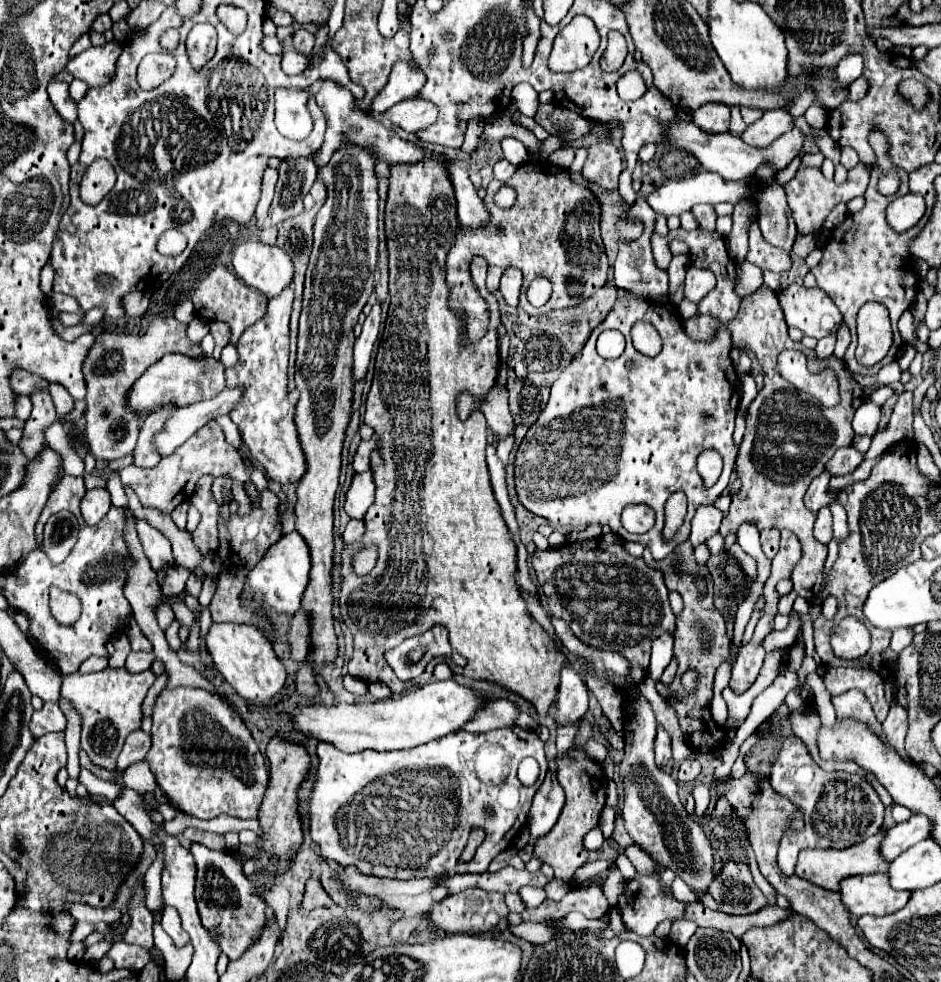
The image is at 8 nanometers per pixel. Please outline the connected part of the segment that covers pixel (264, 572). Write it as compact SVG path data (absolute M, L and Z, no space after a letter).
M294 530L290 534L284 534L266 554L262 560L246 574L244 590L240 594L240 600L244 604L260 604L262 608L272 608L276 614L294 614L300 610L302 594L306 592L308 580L310 580L310 550L306 548L304 538Z

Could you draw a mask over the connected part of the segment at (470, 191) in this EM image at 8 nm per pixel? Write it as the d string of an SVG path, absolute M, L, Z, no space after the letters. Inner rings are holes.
M450 162L448 168L450 180L456 190L458 202L458 220L464 228L482 228L490 222L490 212L486 210L482 198L478 196L474 184L468 178L468 170L464 162Z

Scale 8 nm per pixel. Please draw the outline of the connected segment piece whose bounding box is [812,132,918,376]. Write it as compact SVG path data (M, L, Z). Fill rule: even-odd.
M872 132L870 134L870 146L874 148L874 152L878 156L878 164L870 172L870 184L868 184L868 190L864 194L866 196L866 206L858 214L848 216L840 226L836 226L832 230L826 246L822 248L824 258L820 260L820 264L816 268L812 268L812 274L816 276L818 288L822 288L834 300L834 304L840 308L846 324L850 326L851 342L848 350L846 350L846 354L844 354L846 366L852 372L862 374L862 376L876 374L880 364L890 364L896 358L896 352L899 352L902 347L902 338L900 338L900 332L898 332L896 324L898 324L898 318L902 316L902 312L910 306L912 298L916 296L916 276L914 276L914 270L910 270L908 240L914 238L918 234L918 230L916 232L908 230L908 232L902 232L902 234L892 230L890 224L886 222L886 213L884 212L893 200L909 192L909 174L901 168L892 166L892 162L886 156L888 144L886 144L886 138L882 134ZM884 170L894 170L900 177L900 186L894 195L883 196L878 192L878 180L880 180ZM868 202L874 206L872 210L868 208ZM872 300L874 302L882 302L890 310L893 345L890 352L888 352L888 356L882 362L866 368L855 357L857 346L856 316L860 307L865 302Z

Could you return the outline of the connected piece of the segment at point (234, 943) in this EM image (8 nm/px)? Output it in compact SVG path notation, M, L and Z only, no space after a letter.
M192 844L190 852L196 860L196 902L202 924L208 930L218 932L220 946L230 960L238 960L258 940L258 930L266 922L266 900L254 890L254 880L244 876L242 860L232 850L210 850L200 844Z

